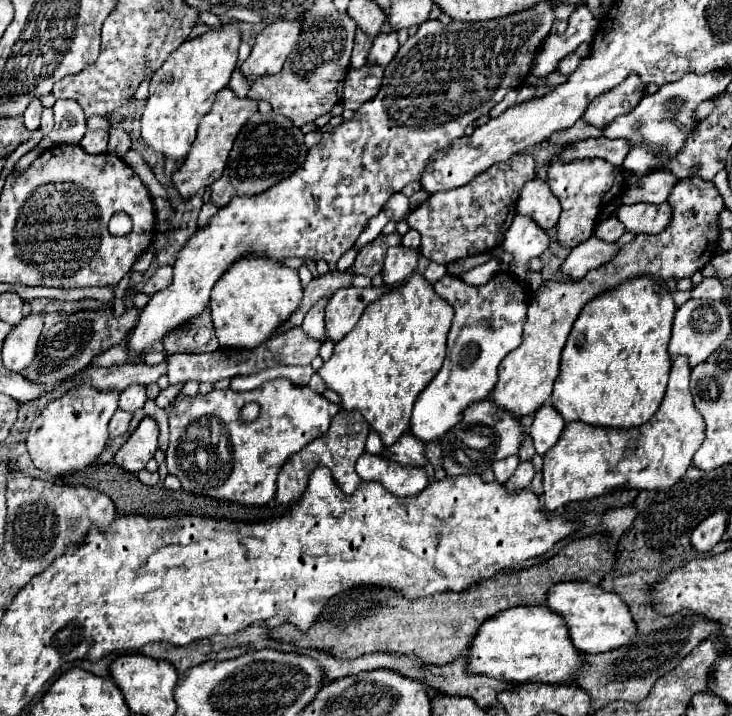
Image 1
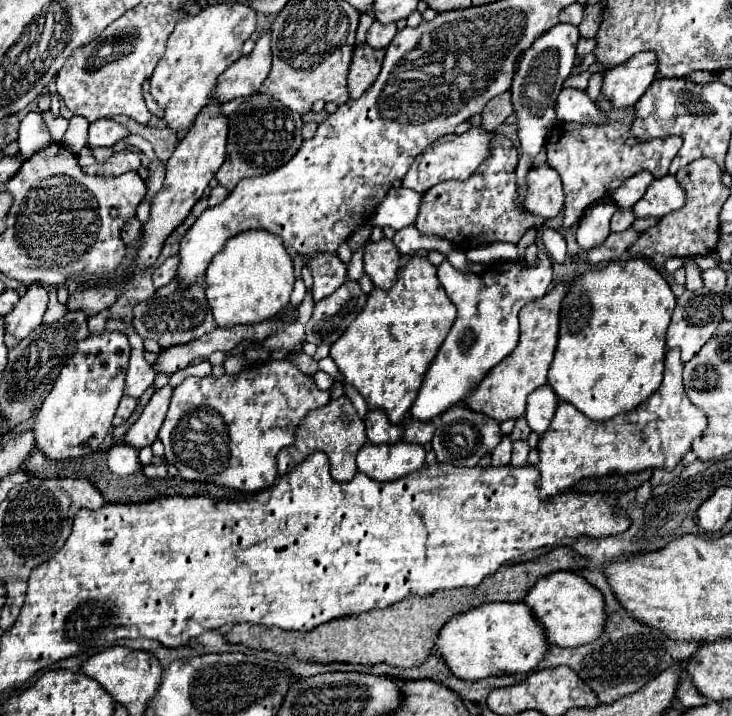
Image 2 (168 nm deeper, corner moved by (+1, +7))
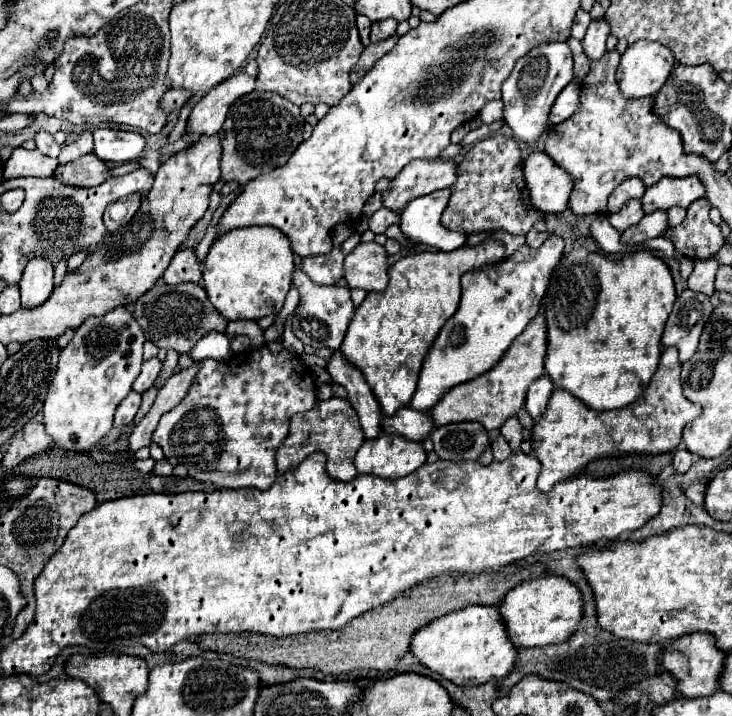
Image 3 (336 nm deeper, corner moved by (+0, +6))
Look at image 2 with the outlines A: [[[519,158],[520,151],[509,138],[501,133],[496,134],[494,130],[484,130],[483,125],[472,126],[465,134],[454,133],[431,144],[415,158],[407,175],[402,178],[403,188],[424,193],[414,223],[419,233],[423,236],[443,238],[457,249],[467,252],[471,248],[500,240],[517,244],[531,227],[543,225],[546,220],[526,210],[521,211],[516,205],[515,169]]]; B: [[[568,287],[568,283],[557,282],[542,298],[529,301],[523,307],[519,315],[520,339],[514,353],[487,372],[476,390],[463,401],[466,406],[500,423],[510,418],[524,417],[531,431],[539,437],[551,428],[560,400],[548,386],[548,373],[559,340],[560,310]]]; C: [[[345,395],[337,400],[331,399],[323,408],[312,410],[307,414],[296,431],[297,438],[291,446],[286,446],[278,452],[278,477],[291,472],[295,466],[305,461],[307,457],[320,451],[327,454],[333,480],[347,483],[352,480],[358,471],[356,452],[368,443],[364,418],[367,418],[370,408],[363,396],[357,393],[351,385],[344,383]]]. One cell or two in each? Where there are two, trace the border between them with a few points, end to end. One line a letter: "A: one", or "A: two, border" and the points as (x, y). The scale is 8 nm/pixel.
A: two, border (496, 134), (490, 142), (491, 154), (489, 157), (465, 179), (440, 181), (423, 192)
B: two, border (547, 385), (538, 387), (526, 399), (524, 416)
C: two, border (345, 394), (356, 412), (363, 419)

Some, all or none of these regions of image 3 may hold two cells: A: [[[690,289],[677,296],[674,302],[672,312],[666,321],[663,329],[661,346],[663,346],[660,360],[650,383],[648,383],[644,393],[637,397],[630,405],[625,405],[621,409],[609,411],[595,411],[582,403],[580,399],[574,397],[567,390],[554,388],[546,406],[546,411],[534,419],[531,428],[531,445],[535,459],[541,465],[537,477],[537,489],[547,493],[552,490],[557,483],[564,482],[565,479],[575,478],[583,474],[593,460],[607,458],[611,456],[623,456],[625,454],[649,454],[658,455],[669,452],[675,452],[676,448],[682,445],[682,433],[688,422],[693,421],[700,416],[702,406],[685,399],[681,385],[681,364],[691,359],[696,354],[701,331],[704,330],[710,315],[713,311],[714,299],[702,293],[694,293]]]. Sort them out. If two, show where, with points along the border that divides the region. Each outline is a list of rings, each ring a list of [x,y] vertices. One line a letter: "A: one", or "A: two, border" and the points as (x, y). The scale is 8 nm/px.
A: two, border (663, 348), (673, 346), (681, 363)

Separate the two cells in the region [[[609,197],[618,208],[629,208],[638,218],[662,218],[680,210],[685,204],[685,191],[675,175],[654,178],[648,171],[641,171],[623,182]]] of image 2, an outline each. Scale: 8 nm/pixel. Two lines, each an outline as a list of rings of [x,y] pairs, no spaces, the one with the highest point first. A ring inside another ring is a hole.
[[[641,171],[638,174],[634,174],[631,178],[628,178],[626,182],[623,182],[613,194],[609,197],[618,208],[631,209],[637,201],[642,198],[647,190],[647,187],[655,181],[656,178],[652,176],[648,171]]]
[[[667,174],[653,181],[630,210],[637,219],[650,216],[658,219],[680,210],[685,204],[685,199],[685,191],[679,186],[675,175]]]

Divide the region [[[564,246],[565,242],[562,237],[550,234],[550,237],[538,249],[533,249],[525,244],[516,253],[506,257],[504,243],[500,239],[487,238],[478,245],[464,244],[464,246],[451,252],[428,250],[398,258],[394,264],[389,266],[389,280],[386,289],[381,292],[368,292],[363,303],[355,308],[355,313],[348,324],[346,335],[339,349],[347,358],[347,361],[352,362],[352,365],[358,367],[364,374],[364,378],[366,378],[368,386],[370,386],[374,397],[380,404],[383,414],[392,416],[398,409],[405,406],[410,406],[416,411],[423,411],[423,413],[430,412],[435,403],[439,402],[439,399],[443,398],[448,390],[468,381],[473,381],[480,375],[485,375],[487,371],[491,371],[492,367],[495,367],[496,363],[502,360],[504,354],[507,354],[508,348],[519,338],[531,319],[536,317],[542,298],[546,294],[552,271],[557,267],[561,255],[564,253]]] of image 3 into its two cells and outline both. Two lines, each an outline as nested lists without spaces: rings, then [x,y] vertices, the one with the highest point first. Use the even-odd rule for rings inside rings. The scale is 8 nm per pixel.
[[[550,234],[538,249],[522,245],[513,255],[462,275],[459,307],[444,323],[424,357],[417,388],[409,403],[412,409],[430,412],[452,387],[485,375],[502,360],[508,348],[536,317],[564,246],[562,237]]]
[[[487,238],[478,245],[466,245],[451,251],[428,250],[398,258],[389,266],[388,286],[381,292],[368,292],[347,327],[340,351],[347,361],[358,367],[383,414],[392,416],[401,407],[409,406],[414,395],[422,362],[442,326],[456,313],[461,299],[461,277],[475,268],[486,267],[506,257],[504,243],[500,239]]]

